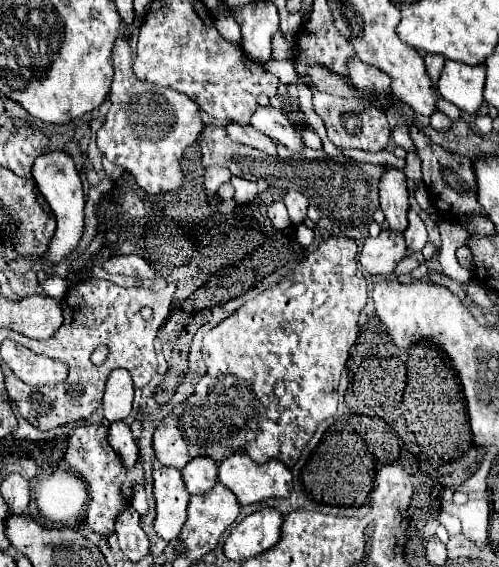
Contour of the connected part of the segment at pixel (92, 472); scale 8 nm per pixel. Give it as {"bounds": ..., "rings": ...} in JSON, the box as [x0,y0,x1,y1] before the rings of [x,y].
{"bounds":[65,423,145,535],"rings":[[[95,423],[95,425],[81,425],[81,427],[75,427],[71,433],[69,433],[69,441],[67,441],[67,451],[65,451],[65,463],[77,471],[87,487],[89,487],[89,507],[87,507],[87,523],[93,531],[101,533],[101,535],[111,535],[115,529],[113,529],[113,523],[115,523],[115,517],[117,513],[127,507],[131,503],[131,489],[133,485],[137,483],[145,483],[145,477],[143,477],[143,469],[141,469],[141,463],[137,461],[135,469],[125,469],[119,461],[119,457],[113,453],[111,445],[107,443],[107,427],[103,427],[101,423]]]}

